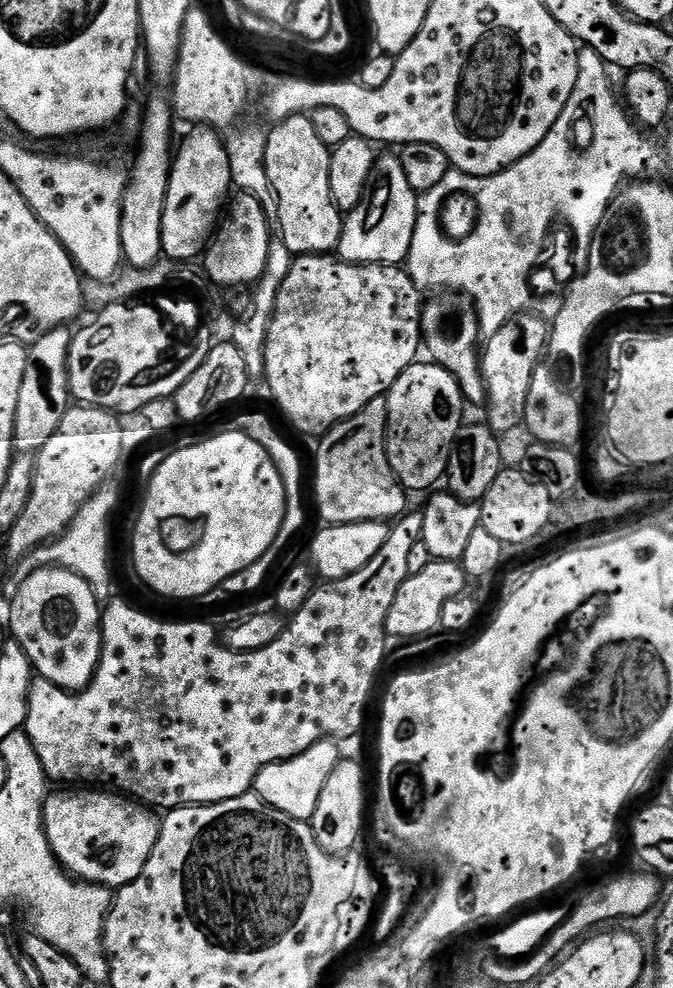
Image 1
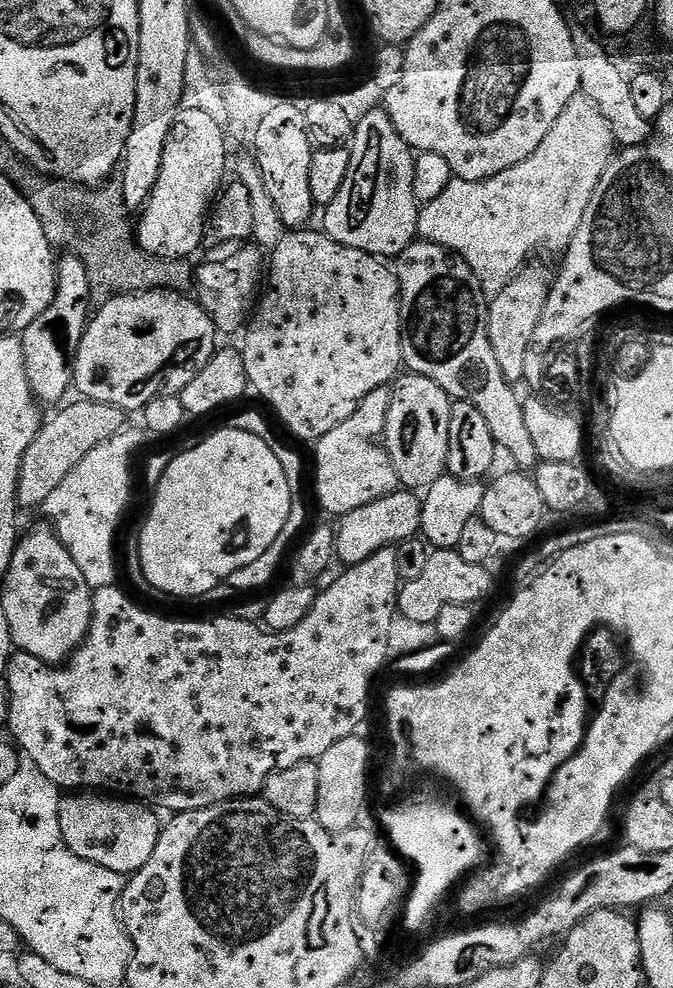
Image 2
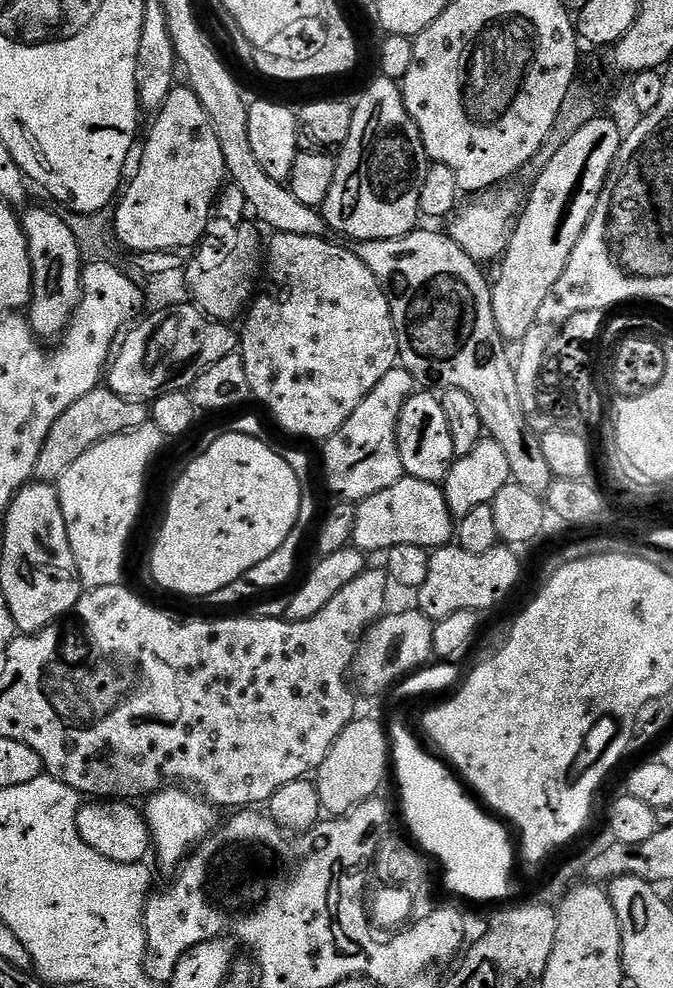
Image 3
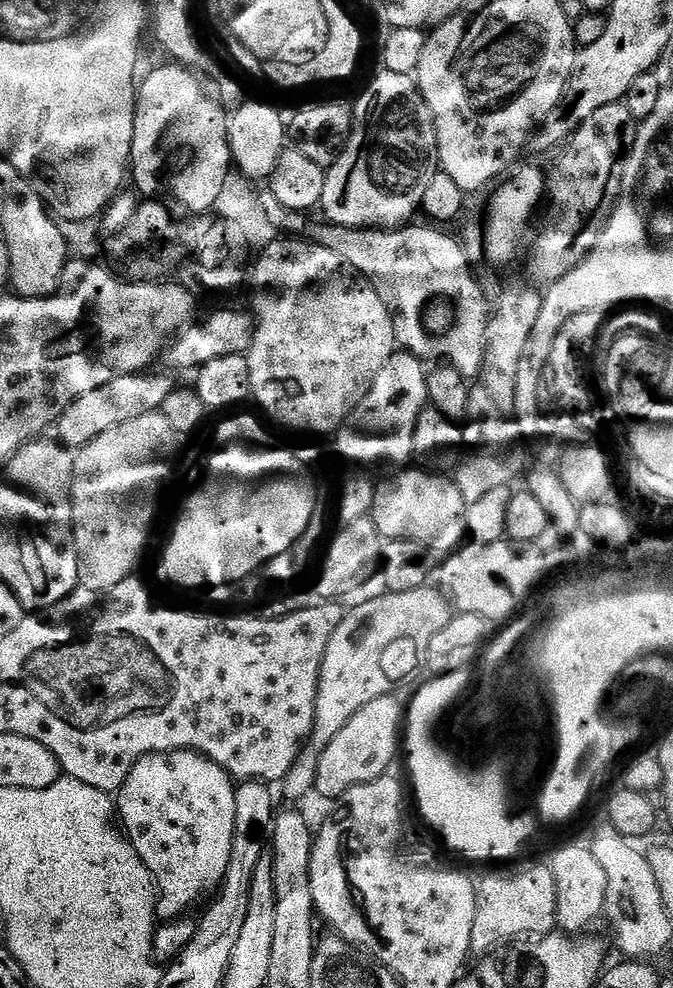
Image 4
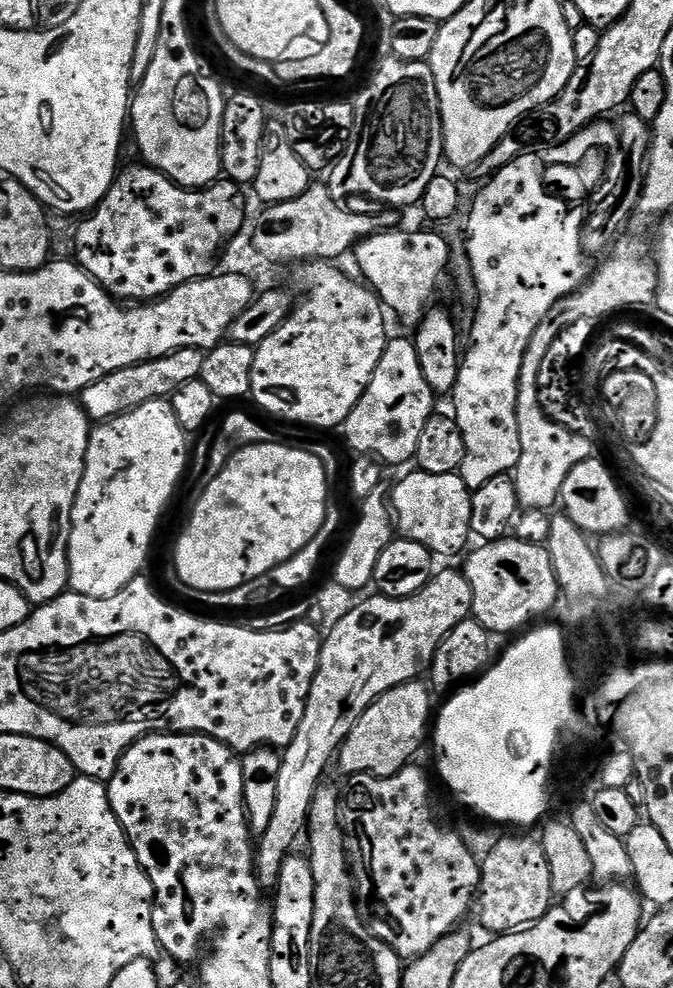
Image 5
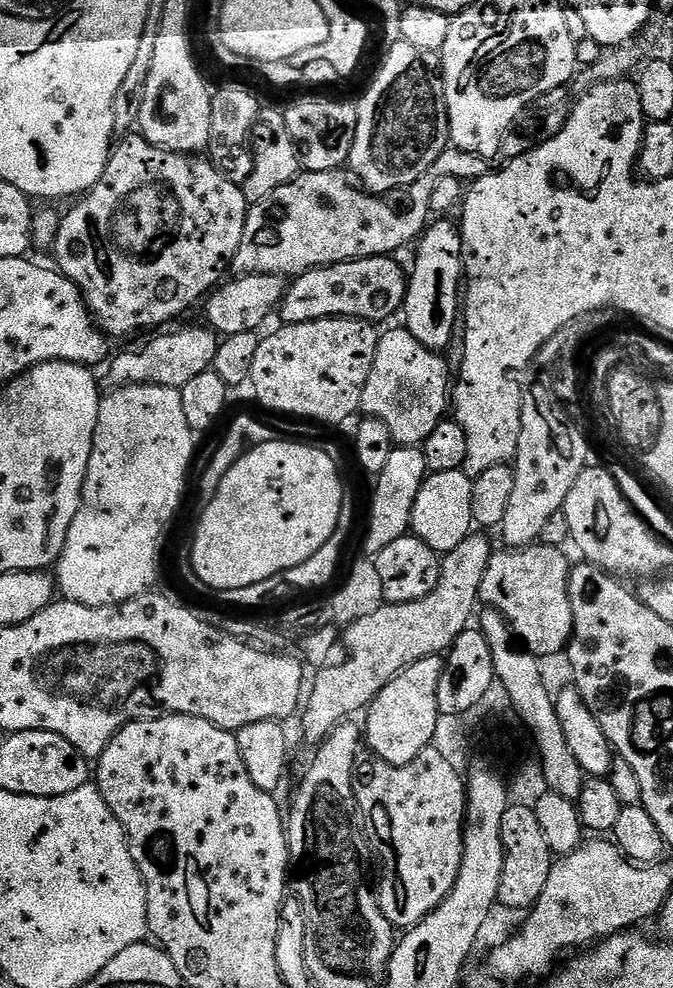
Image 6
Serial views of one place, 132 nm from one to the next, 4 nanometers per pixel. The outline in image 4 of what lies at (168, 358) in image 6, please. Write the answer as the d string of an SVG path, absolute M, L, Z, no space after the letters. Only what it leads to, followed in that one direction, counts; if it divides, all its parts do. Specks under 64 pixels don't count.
M136 372L114 378L114 382L106 382L106 386L98 386L98 390L90 390L90 394L82 394L82 398L70 402L70 406L66 406L66 410L54 425L59 443L69 450L79 450L85 448L94 438L98 438L98 434L106 434L106 430L122 426L122 422L142 418L142 414L161 411L166 398L170 398L174 381L168 376L148 375L152 374Z

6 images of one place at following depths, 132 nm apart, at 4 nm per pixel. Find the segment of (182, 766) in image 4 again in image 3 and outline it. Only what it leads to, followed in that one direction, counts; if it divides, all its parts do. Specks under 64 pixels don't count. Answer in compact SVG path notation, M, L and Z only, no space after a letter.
M169 786L153 792L145 804L148 805L143 805L142 811L152 835L154 856L156 852L157 862L164 868L172 868L171 870L179 869L187 860L189 852L201 840L205 840L218 824L217 809L199 795L180 786Z

